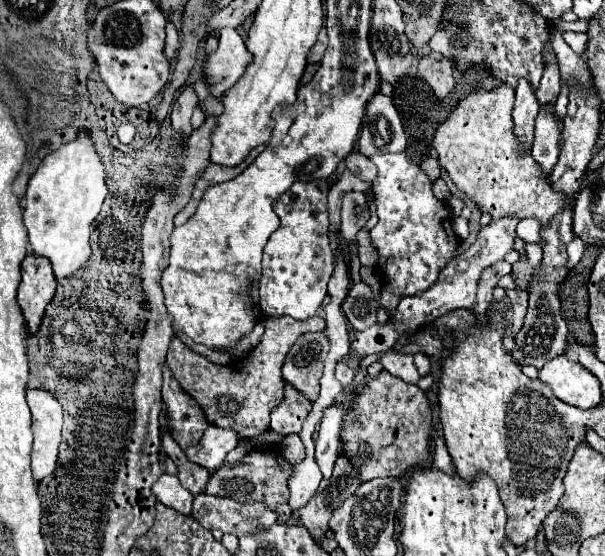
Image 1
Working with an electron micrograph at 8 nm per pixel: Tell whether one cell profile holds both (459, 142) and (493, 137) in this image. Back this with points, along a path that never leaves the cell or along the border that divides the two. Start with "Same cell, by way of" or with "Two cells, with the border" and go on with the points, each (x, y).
Same cell, by way of (476, 140)

